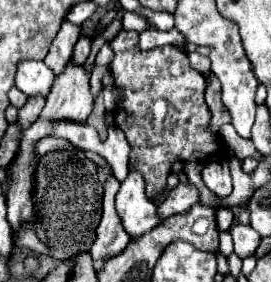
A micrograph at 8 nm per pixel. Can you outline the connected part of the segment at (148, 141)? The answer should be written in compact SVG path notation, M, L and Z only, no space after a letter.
M121 30L117 34L117 38L111 42L111 46L115 50L115 58L111 62L111 74L115 76L117 86L123 90L123 96L121 96L121 100L117 102L117 108L115 108L115 124L125 132L129 144L133 146L133 150L131 150L131 166L135 168L135 158L137 158L137 168L143 172L143 178L147 182L147 198L155 200L157 196L165 194L165 190L167 190L167 176L171 174L171 166L175 162L191 162L191 160L197 160L197 162L219 162L219 160L223 160L227 156L227 150L223 146L223 140L219 136L215 136L215 132L211 130L211 112L209 112L209 108L205 104L205 98L203 98L206 89L205 78L203 78L203 74L199 74L197 70L191 68L189 58L187 58L187 54L183 50L177 50L175 46L161 46L161 48L153 48L153 50L141 50L139 48L139 34L137 32L125 32L125 30Z

